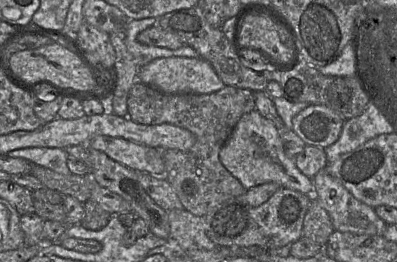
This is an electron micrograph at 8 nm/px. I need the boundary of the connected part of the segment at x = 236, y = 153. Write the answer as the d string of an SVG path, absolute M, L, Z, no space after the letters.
M256 109L244 114L219 153L222 165L249 190L255 186L275 182L283 188L314 194L313 179L304 175L296 166L294 158L286 155L280 132Z

